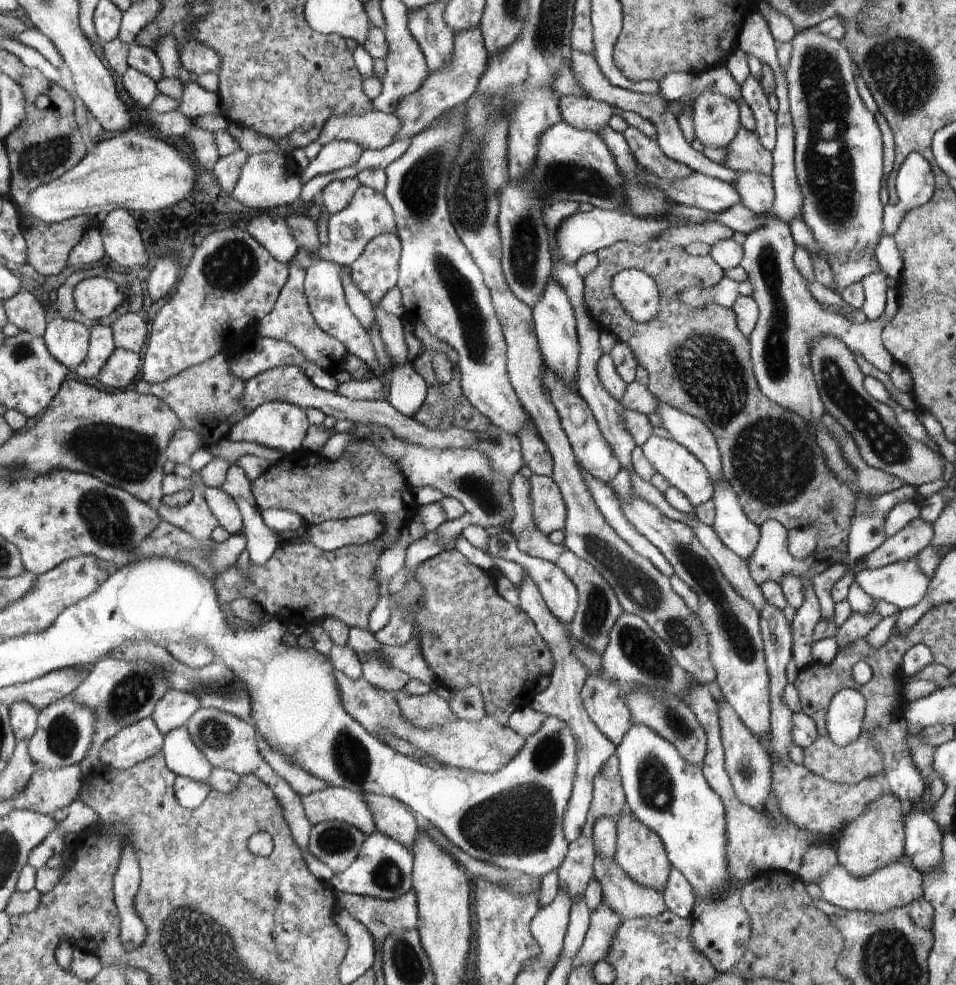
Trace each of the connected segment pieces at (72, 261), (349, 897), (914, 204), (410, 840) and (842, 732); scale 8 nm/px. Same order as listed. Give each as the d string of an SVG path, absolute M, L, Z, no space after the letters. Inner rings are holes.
M98 224L90 229L87 229L84 237L79 241L79 244L69 253L67 266L72 267L74 272L76 272L80 270L80 268L89 267L90 264L96 264L96 262L100 262L104 256L106 256L106 254L99 234Z
M411 889L403 896L396 899L384 901L375 897L336 892L337 907L345 909L353 918L356 918L363 926L368 928L369 934L374 938L374 943L378 946L379 955L382 954L385 939L396 931L417 931L418 914L417 899Z
M916 152L909 153L902 162L894 183L898 203L886 206L882 224L882 235L890 237L896 234L904 216L910 210L926 205L933 198L935 190L929 163Z
M364 793L363 798L376 829L411 850L419 828L416 814L399 799L387 795Z
M843 688L834 694L826 713L826 729L832 743L846 746L862 735L865 699L860 692Z

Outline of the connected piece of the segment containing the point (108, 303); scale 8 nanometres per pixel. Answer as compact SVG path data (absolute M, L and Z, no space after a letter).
M91 277L81 281L73 291L75 308L89 320L110 316L123 302L122 292L113 281Z

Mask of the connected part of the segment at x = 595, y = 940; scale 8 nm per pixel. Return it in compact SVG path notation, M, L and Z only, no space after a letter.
M602 901L591 912L590 927L584 944L572 960L572 969L604 961L620 922L619 915Z

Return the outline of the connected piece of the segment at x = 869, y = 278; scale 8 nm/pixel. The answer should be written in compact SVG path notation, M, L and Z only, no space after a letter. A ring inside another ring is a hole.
M881 270L881 272L867 275L861 281L865 295L861 312L867 320L876 321L884 314L887 286L883 273Z

